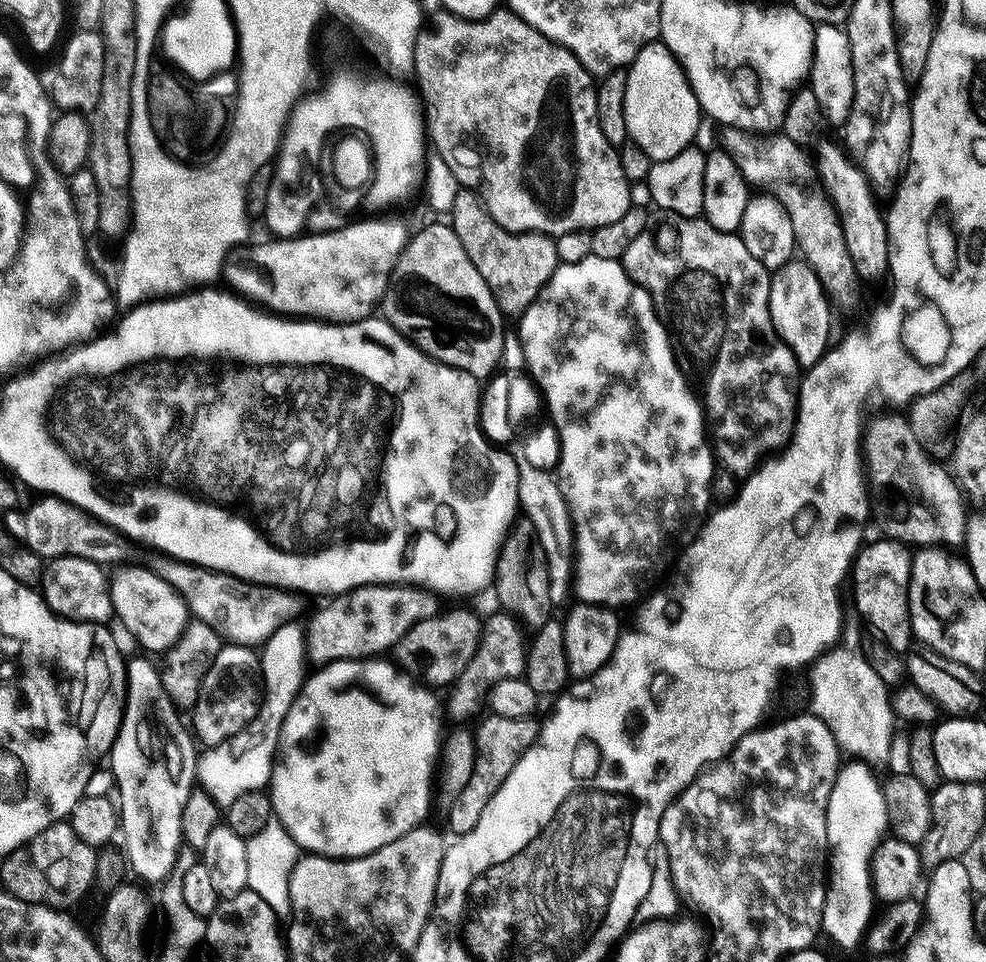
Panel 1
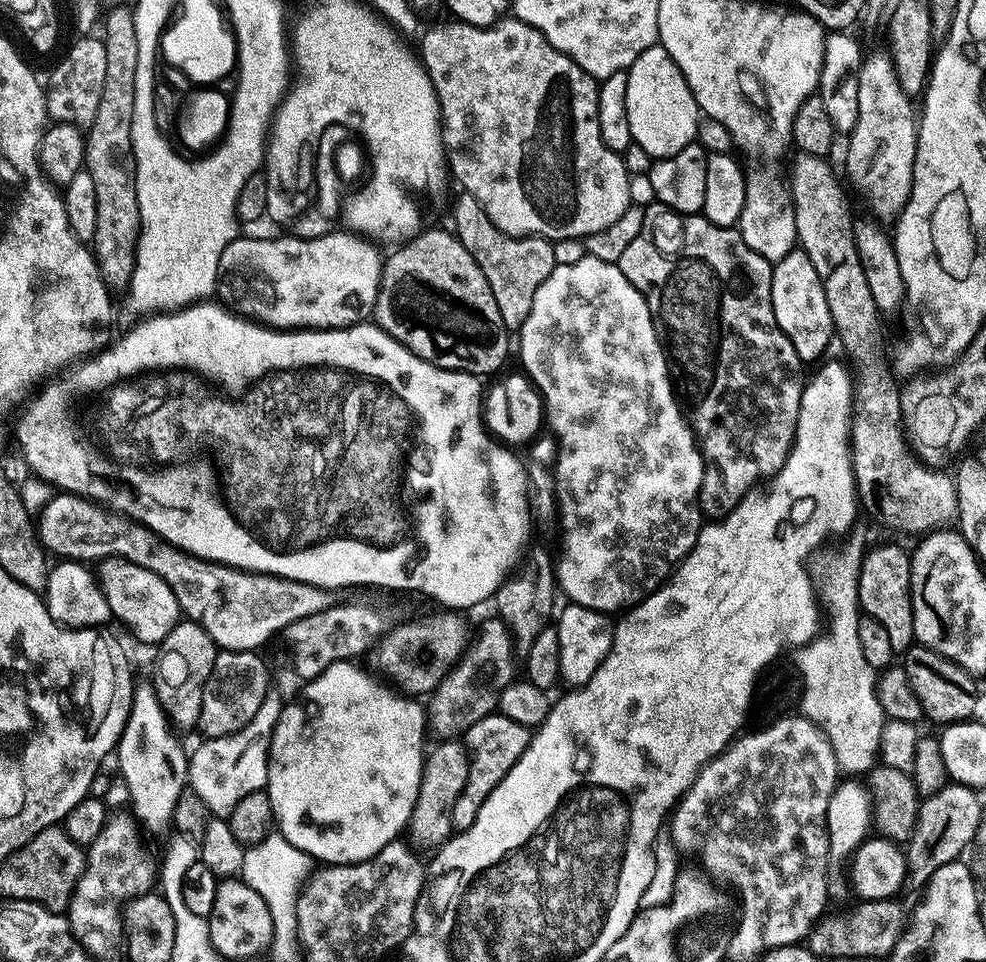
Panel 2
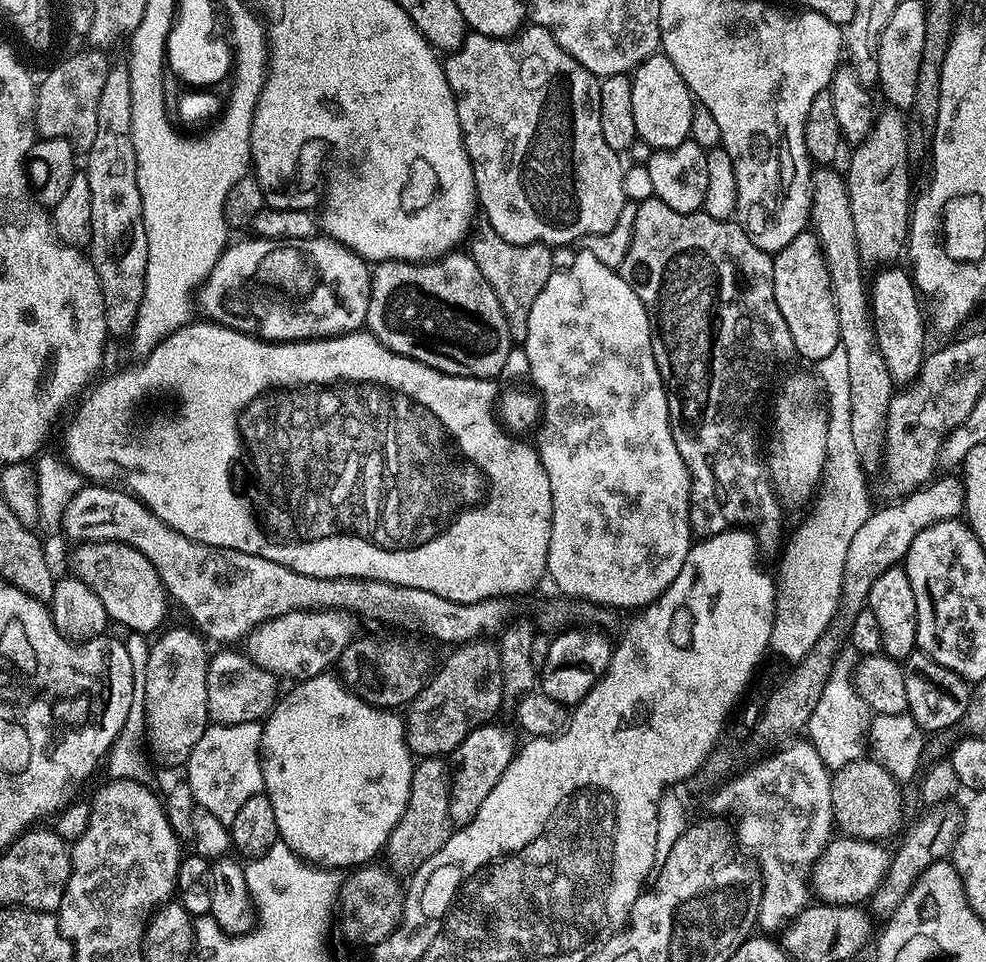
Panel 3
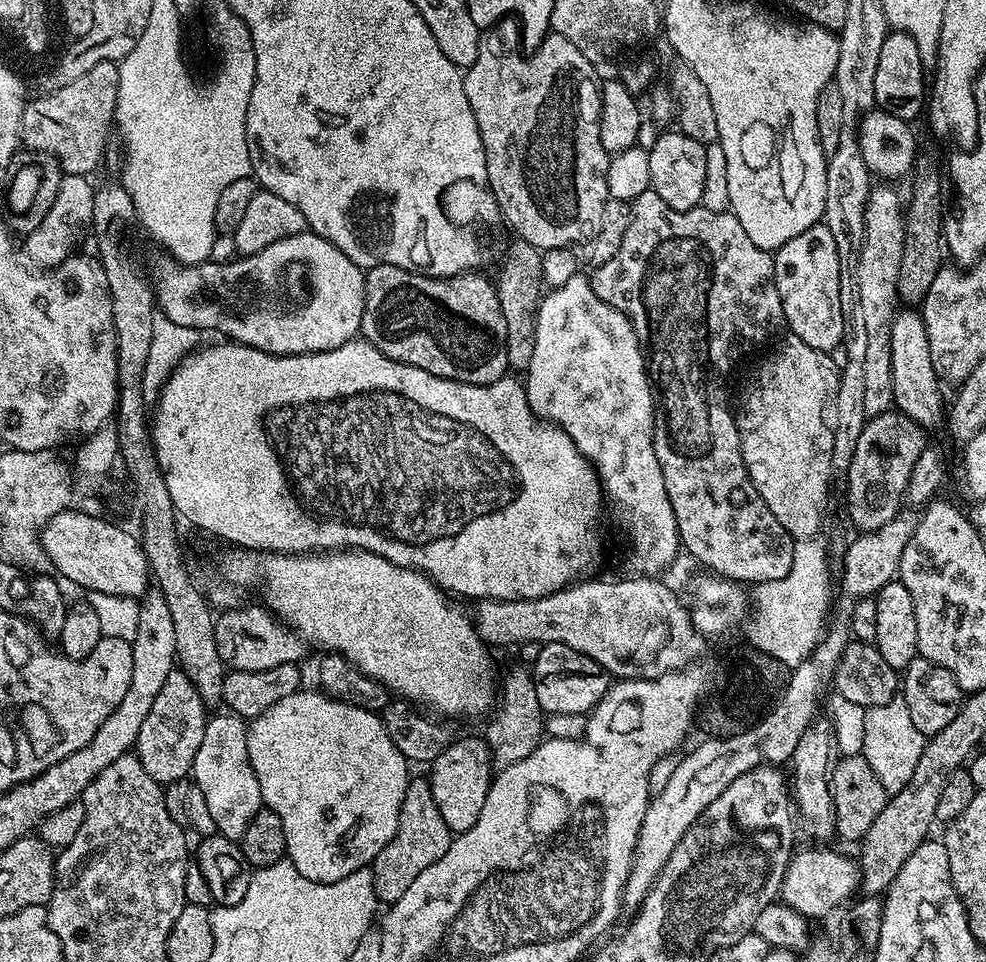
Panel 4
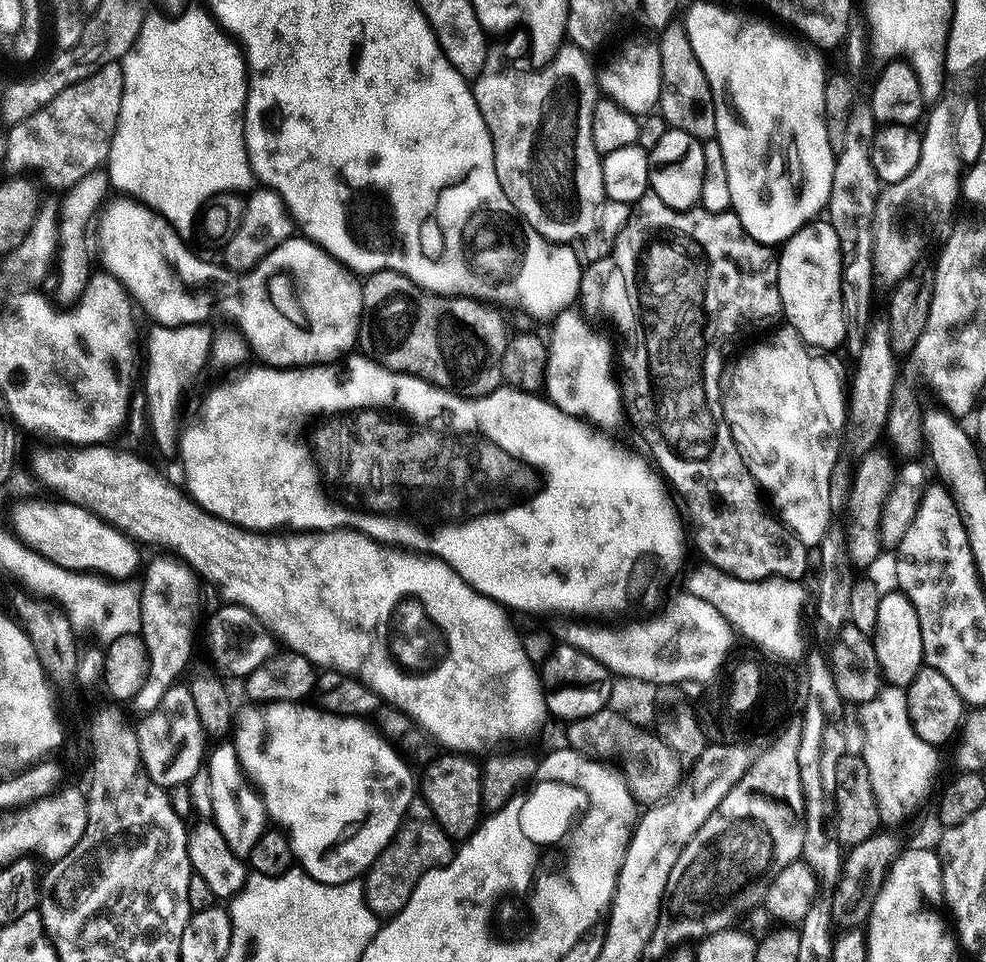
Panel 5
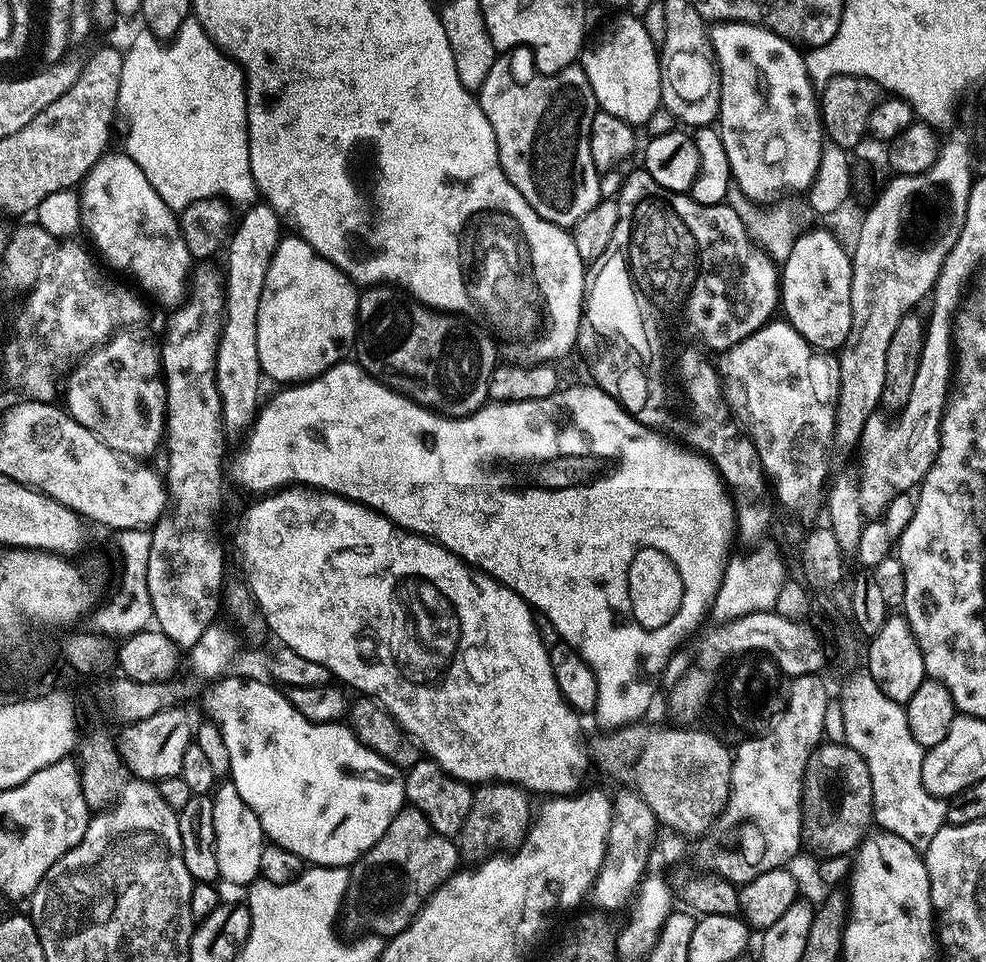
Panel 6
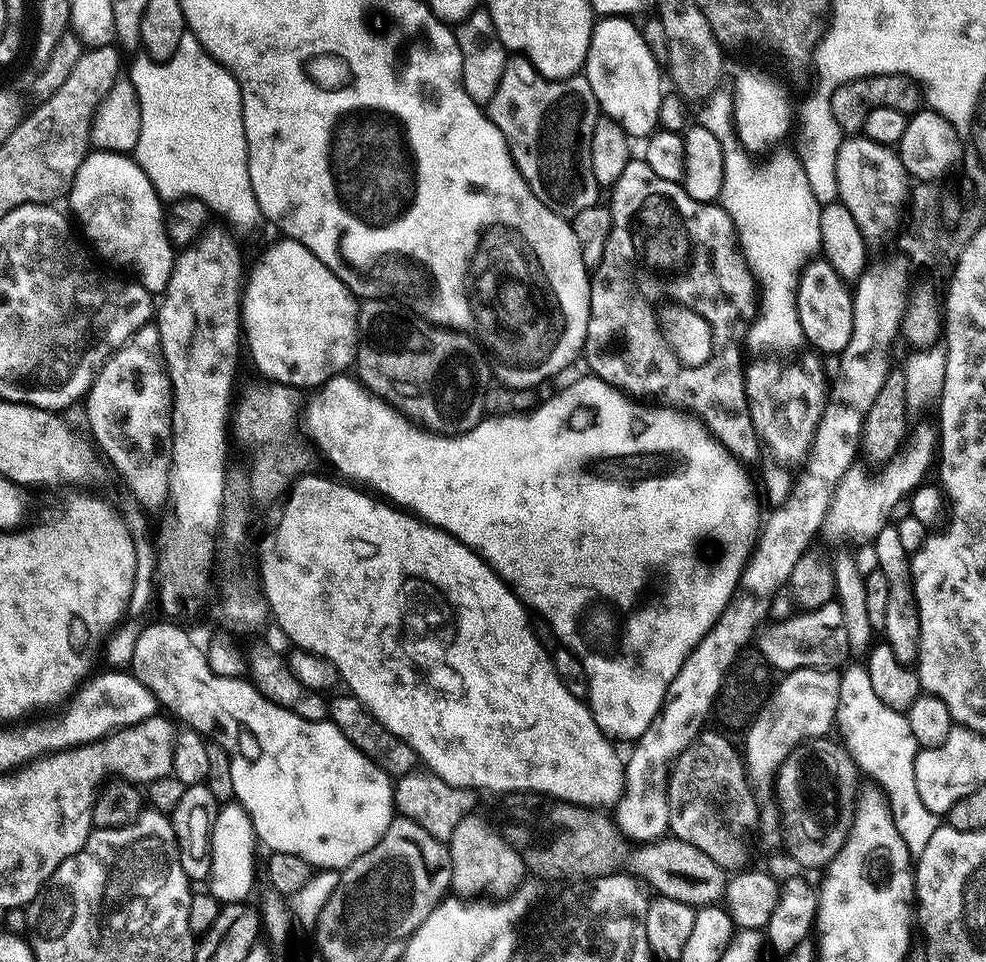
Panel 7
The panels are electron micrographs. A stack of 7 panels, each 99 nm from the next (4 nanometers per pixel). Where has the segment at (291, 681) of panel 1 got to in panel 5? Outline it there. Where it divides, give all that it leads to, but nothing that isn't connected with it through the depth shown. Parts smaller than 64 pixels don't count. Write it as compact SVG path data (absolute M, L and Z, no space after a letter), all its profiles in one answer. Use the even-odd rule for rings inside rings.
M220 742L216 749L206 756L206 767L210 774L210 798L212 799L211 819L222 830L222 838L226 838L226 846L235 856L247 858L250 850L254 850L254 842L266 831L266 813L264 801L260 793L252 787L236 757L236 745L232 742Z

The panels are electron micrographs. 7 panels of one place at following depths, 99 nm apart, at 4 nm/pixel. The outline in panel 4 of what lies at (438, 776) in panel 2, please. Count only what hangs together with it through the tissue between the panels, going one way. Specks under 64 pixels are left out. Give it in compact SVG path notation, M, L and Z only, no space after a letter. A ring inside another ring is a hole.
M409 779L406 798L402 798L398 830L370 865L377 901L391 904L402 898L402 894L406 894L414 878L418 878L418 874L422 874L426 866L438 862L438 858L442 858L446 850L450 850L453 839L454 833L446 826L446 821L443 820L442 813L434 802L434 793L430 790L428 779Z

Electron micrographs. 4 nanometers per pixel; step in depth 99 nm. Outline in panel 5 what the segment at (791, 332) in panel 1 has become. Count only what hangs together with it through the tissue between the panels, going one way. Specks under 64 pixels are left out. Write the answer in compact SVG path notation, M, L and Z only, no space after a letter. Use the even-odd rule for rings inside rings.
M817 218L803 224L779 249L780 311L787 327L793 328L813 350L832 350L828 348L840 348L845 343L848 324L843 310L842 280L838 235L827 219Z

